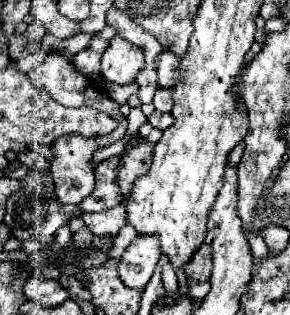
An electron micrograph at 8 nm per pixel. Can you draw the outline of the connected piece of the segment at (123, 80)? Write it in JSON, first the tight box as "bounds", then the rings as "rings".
{"bounds":[102,36,144,84],"rings":[[[114,36],[102,58],[102,76],[114,84],[130,84],[142,70],[144,52],[136,44],[130,44]]]}

